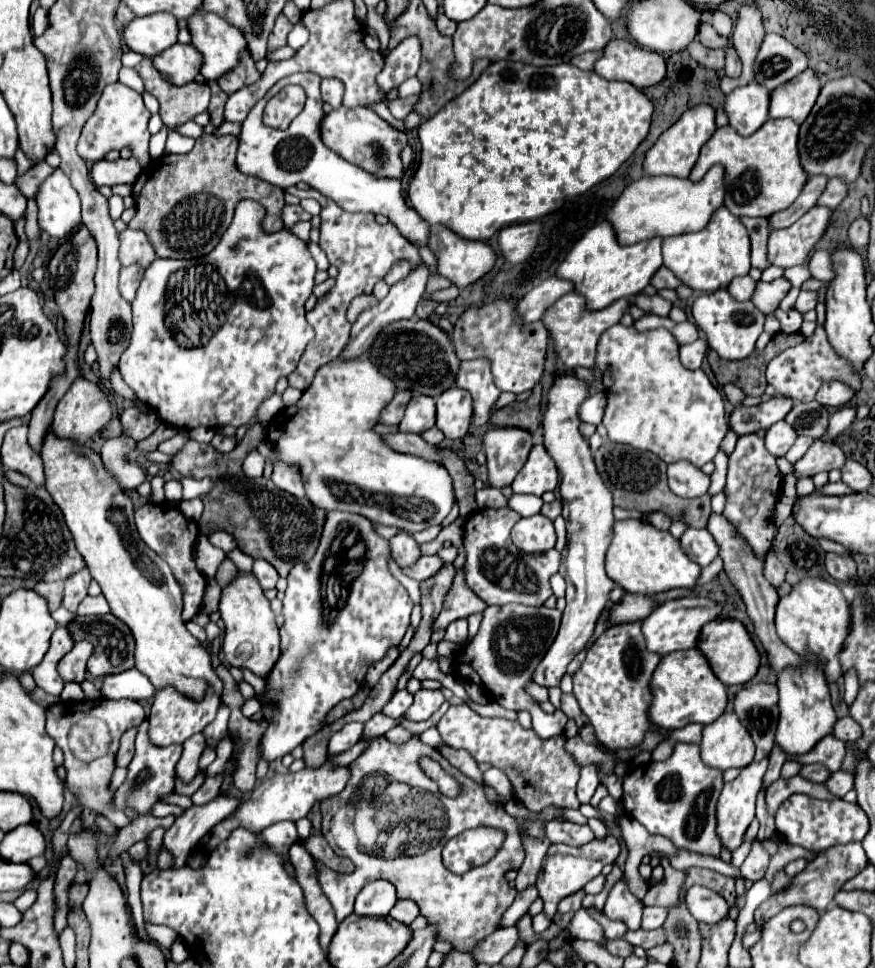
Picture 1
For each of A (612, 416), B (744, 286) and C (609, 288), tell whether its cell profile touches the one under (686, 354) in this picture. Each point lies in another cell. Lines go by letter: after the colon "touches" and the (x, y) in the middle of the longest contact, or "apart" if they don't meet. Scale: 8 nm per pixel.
A: touches (683, 364)
B: apart
C: apart

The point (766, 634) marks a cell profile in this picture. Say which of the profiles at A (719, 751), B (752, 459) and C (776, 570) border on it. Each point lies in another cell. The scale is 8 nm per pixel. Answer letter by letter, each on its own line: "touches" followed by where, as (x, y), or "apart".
A: apart
B: touches (741, 538)
C: touches (766, 578)

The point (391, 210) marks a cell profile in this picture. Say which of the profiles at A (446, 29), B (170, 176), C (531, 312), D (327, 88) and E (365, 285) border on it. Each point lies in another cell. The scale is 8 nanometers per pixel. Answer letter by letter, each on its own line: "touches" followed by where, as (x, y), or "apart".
A: apart
B: touches (251, 175)
C: apart
D: touches (320, 91)
E: touches (339, 205)

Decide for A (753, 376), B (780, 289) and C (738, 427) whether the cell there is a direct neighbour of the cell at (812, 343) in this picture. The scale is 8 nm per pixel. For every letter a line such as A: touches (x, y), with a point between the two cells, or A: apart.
A: touches (776, 356)
B: apart
C: touches (785, 396)

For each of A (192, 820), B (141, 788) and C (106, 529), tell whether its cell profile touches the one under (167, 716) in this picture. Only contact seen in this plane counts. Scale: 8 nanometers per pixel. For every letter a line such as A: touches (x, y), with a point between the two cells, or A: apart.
A: apart
B: touches (154, 742)
C: touches (187, 695)

